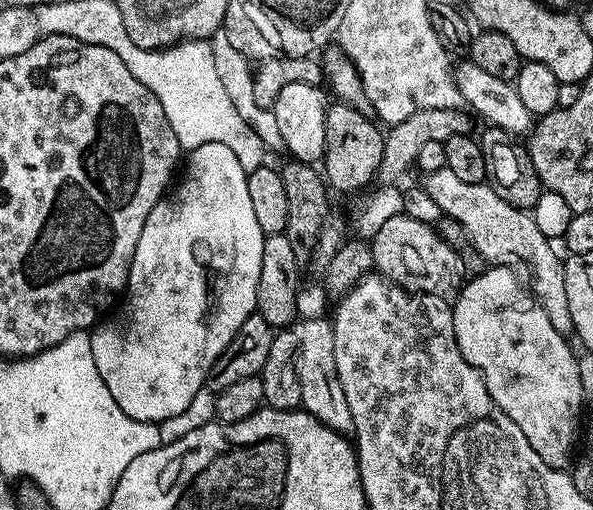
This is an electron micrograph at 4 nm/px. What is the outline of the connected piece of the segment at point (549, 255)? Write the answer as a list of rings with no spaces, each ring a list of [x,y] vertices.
[[[446,168],[426,175],[427,194],[435,201],[440,215],[457,220],[465,228],[473,248],[491,266],[527,266],[531,273],[529,289],[536,302],[549,316],[549,324],[564,336],[573,331],[573,316],[569,316],[569,296],[565,296],[563,262],[555,255],[552,239],[546,238],[537,228],[534,217],[526,210],[518,210],[513,204],[501,200],[490,184],[465,184]]]

